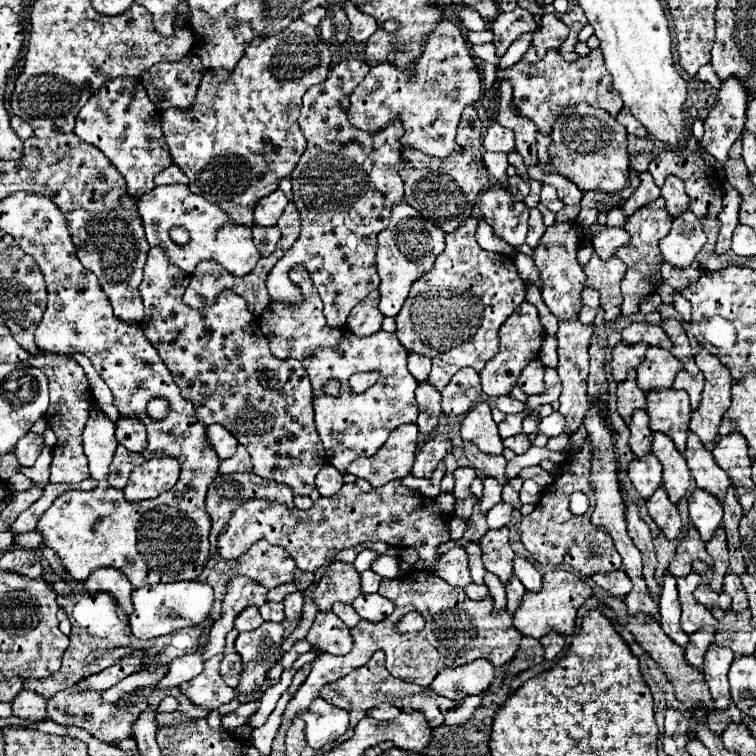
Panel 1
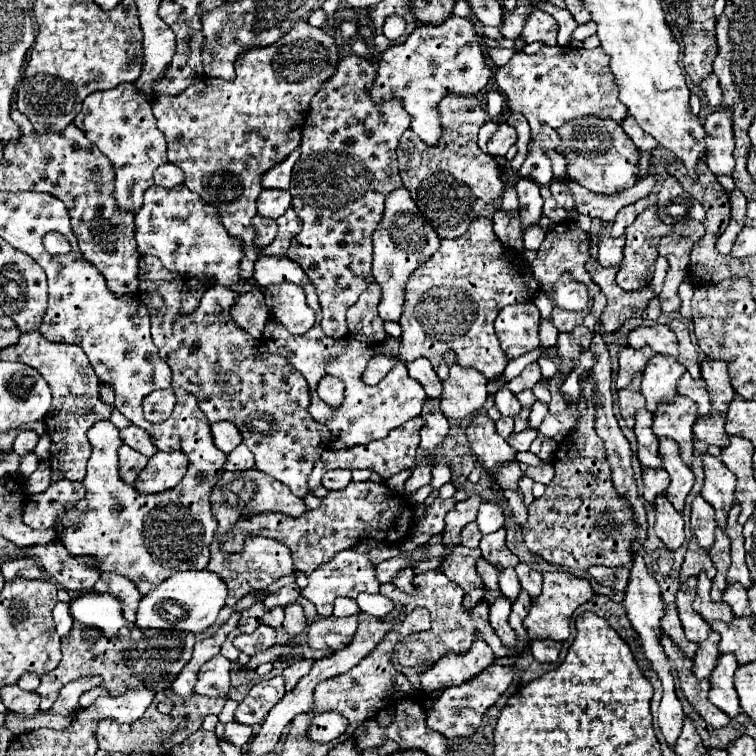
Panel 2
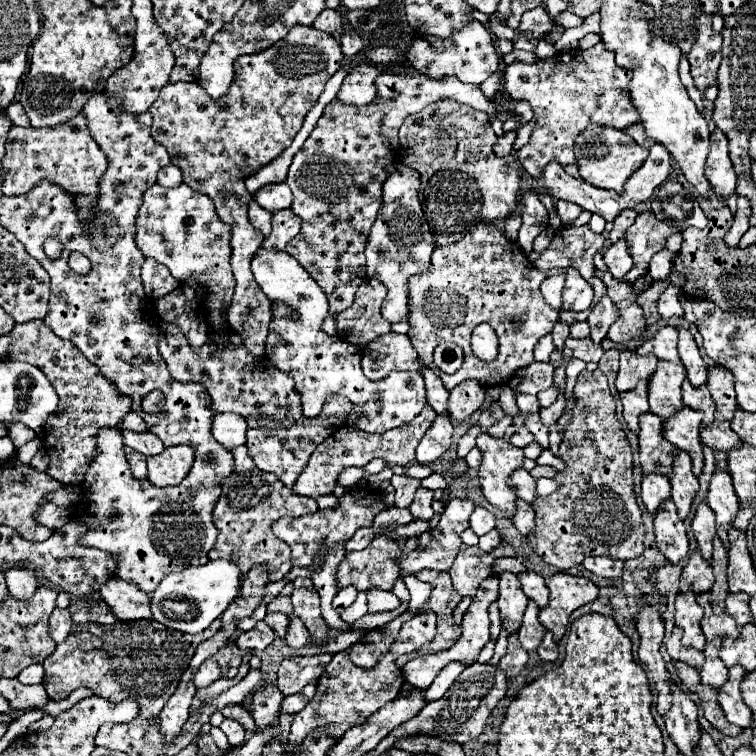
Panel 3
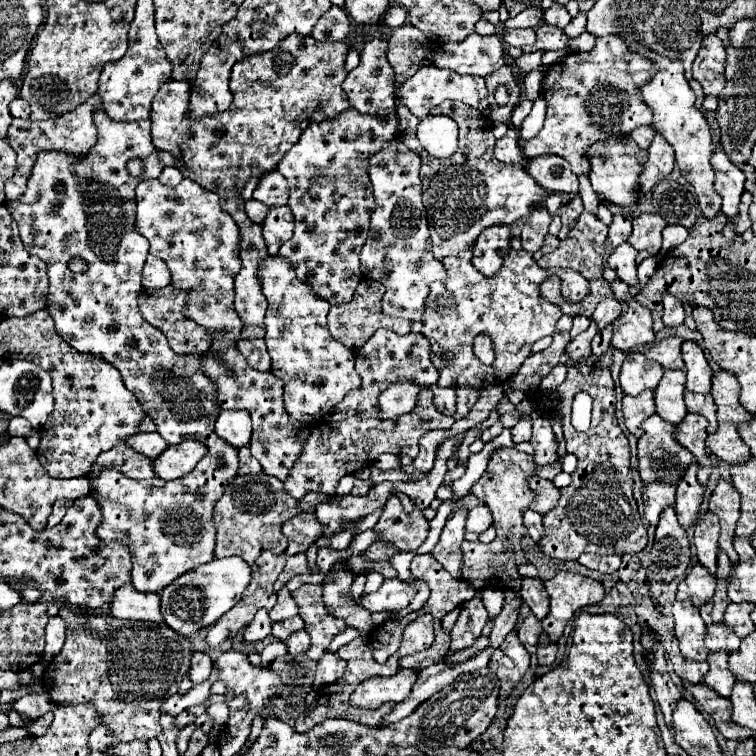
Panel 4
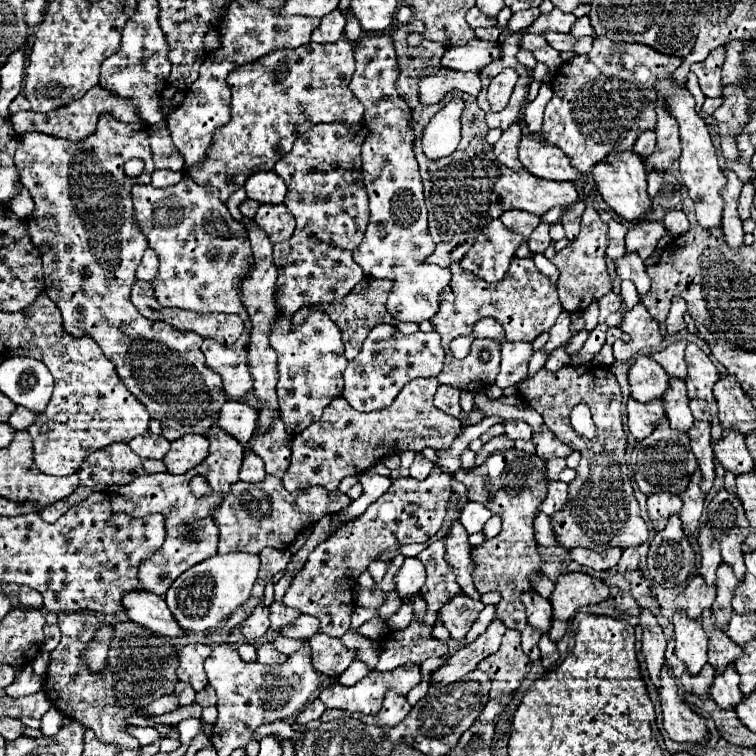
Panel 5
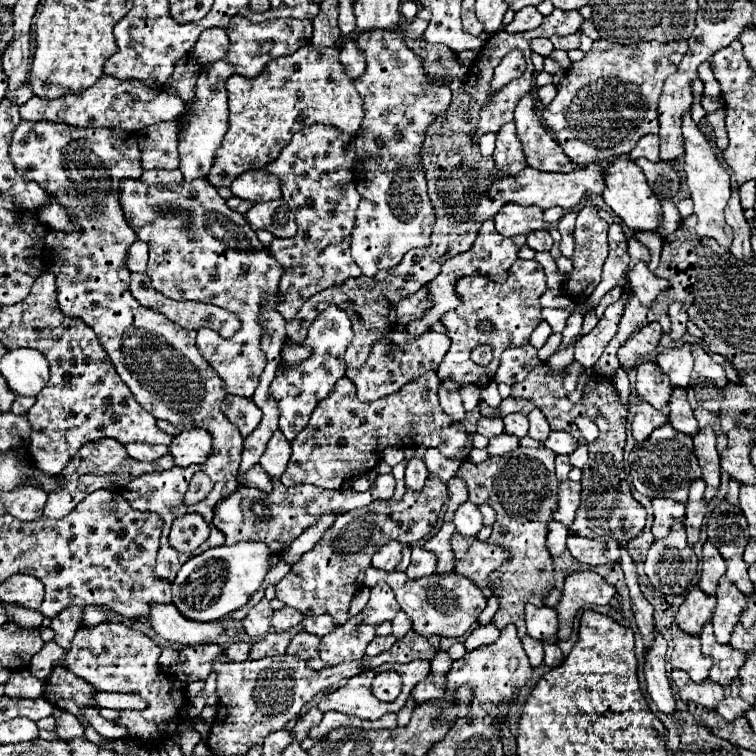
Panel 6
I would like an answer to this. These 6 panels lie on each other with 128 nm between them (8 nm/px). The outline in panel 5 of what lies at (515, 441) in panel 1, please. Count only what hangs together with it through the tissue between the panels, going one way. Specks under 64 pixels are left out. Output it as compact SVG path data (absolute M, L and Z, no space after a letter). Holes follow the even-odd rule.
M510 420L504 426L506 426L506 436L512 438L512 440L518 440L518 438L530 440L530 436L532 436L530 426L526 422L522 422L522 420Z

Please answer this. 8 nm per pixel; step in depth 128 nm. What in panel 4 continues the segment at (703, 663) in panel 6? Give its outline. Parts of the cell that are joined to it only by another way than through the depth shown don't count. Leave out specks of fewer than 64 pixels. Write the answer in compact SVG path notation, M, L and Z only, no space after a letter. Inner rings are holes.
M690 600L674 602L672 606L674 624L676 624L676 638L680 642L680 652L686 660L704 662L708 658L708 648L704 646L706 624L700 618L698 608Z

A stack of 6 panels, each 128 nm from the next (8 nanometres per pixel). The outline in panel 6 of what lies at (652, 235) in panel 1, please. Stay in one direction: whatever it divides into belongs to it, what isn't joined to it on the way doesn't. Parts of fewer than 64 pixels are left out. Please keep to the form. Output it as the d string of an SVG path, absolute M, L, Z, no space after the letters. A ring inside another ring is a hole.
M630 238L628 240L628 254L630 254L630 264L636 264L636 262L650 262L650 252L646 246L642 246L638 240Z

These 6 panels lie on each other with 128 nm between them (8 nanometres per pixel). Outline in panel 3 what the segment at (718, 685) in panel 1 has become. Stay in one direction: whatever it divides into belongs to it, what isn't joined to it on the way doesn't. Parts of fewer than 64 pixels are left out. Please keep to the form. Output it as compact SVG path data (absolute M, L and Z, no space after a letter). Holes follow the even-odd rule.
M732 666L728 670L728 682L718 690L720 692L720 706L724 708L724 714L728 722L740 726L740 728L750 728L752 726L752 710L744 704L740 696L740 684L744 680L746 670L740 666Z

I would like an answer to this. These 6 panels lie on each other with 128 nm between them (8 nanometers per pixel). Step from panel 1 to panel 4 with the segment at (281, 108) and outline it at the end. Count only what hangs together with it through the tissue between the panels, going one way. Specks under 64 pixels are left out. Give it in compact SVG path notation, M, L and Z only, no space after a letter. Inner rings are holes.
M288 36L274 50L236 62L230 78L230 90L234 96L230 108L202 122L184 120L190 98L190 88L186 82L168 80L162 84L156 100L152 102L154 146L174 154L176 166L184 178L218 192L218 196L224 200L224 210L240 228L242 270L234 278L234 308L242 318L244 328L238 340L238 350L248 364L260 372L270 372L272 366L264 344L264 314L268 304L256 276L260 262L268 258L268 248L262 238L260 224L248 220L244 212L244 200L236 198L240 196L240 188L248 178L276 170L280 158L298 142L300 134L312 122L324 122L330 116L338 116L340 112L352 108L342 90L342 82L348 74L344 68L346 54L346 42L318 42L312 36Z

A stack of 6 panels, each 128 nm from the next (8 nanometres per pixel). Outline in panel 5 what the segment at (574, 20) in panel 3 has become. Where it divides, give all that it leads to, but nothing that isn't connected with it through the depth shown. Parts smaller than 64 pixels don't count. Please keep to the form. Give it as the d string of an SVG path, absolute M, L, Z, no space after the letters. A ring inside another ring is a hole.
M588 16L578 18L578 20L576 20L576 24L574 24L574 28L570 30L570 34L572 34L572 36L576 36L576 38L580 38L580 36L594 36L594 30L592 30L592 26L590 26Z

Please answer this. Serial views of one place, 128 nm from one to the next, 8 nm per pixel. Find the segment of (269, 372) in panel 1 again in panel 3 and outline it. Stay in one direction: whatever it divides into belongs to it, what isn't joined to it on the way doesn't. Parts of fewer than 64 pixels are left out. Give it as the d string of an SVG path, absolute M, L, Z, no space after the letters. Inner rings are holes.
M146 258L142 264L142 282L148 298L160 298L178 286L178 280L168 272L168 268L152 258ZM160 324L160 354L168 364L174 380L202 382L212 396L214 412L236 412L248 422L248 452L254 464L272 472L288 488L308 464L314 448L332 432L336 432L348 418L352 404L344 396L330 396L318 418L304 418L300 396L294 390L290 376L274 368L266 356L252 356L240 336L224 326L224 334L214 334L210 328L208 342L200 348L190 348L184 334L174 324Z

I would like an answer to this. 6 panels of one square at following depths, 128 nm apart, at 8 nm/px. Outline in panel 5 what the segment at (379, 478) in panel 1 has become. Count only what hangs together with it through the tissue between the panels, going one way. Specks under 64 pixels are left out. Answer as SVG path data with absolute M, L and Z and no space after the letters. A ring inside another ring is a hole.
M416 378L402 388L388 408L370 414L356 412L344 400L344 394L336 396L336 400L324 408L320 420L312 422L304 432L294 436L292 462L282 478L286 490L298 492L316 484L326 490L338 490L344 476L366 472L390 454L404 450L420 452L426 446L434 450L448 450L454 438L462 432L462 424L458 418L444 414L432 404L436 388L436 378Z

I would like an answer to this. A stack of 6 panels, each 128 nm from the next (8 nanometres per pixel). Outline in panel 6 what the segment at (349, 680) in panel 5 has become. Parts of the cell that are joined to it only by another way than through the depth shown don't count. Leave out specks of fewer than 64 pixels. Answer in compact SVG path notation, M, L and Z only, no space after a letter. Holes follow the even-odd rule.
M410 630L402 640L398 640L390 650L378 654L378 656L370 657L364 655L362 666L364 671L376 668L384 662L410 662L414 658L424 658L430 660L434 656L434 648L428 644L426 638L422 638L418 632Z

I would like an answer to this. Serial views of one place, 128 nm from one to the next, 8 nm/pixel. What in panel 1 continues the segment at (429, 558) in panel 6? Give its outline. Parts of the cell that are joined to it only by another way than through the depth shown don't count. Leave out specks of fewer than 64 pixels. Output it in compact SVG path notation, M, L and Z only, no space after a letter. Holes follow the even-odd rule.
M360 594L354 602L352 602L354 610L360 614L360 618L364 620L370 620L370 622L378 622L378 620L384 620L386 616L392 614L394 610L394 604L380 596L380 594Z

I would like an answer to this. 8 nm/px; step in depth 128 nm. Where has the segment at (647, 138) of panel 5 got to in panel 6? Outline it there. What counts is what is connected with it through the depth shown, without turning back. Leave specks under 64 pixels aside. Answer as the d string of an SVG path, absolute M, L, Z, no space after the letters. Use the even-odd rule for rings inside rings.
M654 134L644 136L644 138L632 148L630 158L632 158L632 160L648 158L650 162L658 162L658 160L660 160L660 156L658 156L658 136L654 136Z

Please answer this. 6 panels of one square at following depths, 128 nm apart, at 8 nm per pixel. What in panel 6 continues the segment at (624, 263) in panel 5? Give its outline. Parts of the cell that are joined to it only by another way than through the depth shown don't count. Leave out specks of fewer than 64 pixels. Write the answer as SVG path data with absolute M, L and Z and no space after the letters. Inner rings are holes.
M638 262L630 272L628 272L628 282L632 288L632 294L640 300L642 306L654 304L654 300L668 290L668 280L654 276L644 262Z

